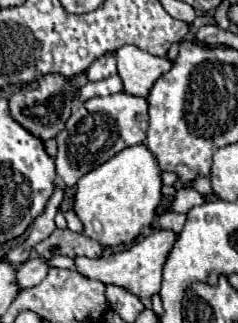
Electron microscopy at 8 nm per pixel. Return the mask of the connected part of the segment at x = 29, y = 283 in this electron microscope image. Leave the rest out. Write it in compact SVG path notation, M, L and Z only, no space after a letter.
M38 256L34 260L26 260L24 264L18 266L18 284L22 288L32 288L46 278L48 270L50 270L50 266L46 264L46 258Z

